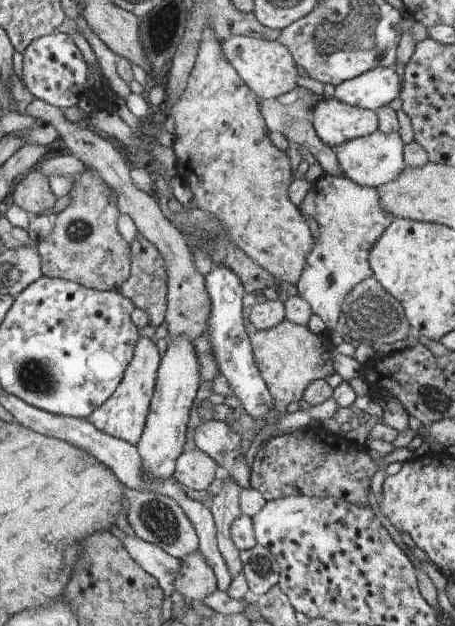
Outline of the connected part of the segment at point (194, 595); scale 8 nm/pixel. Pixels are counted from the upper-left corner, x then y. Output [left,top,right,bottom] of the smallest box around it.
[175,551,217,602]

